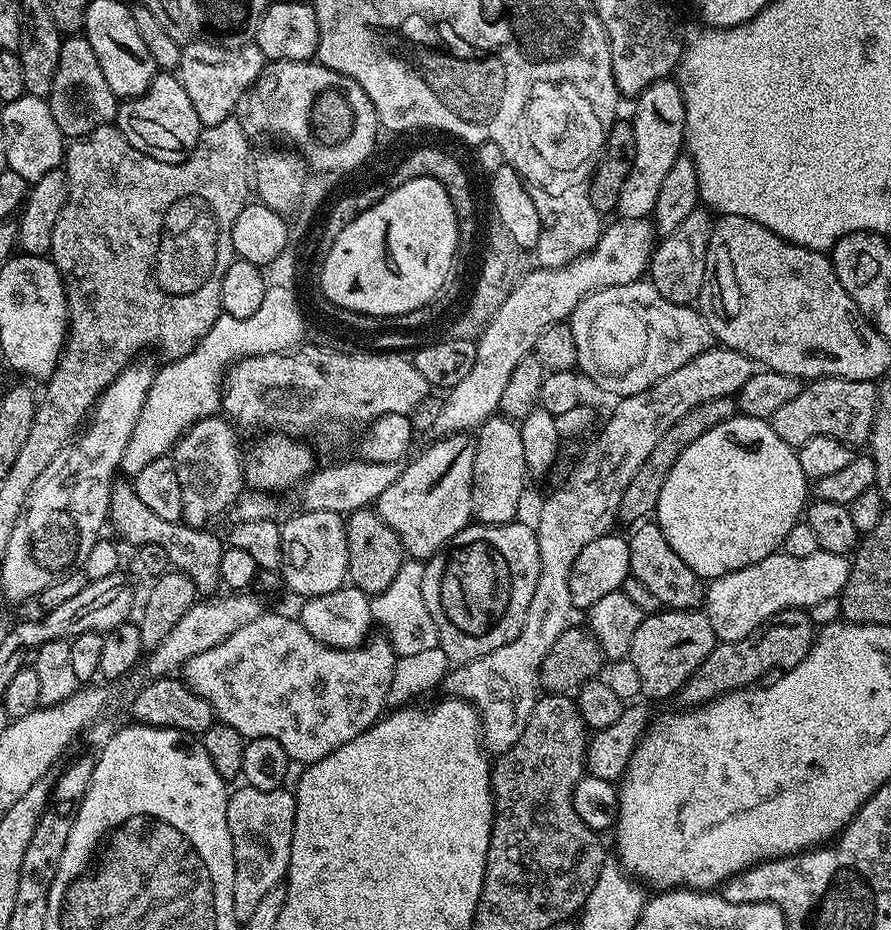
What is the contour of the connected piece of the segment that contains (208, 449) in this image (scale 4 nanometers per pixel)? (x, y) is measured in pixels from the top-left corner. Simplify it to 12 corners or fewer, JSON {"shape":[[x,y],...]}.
{"shape":[[223,415],[187,428],[170,453],[191,528],[245,491],[244,460]]}

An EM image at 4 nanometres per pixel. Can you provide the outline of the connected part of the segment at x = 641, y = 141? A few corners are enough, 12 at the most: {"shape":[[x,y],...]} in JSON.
{"shape":[[675,79],[635,97],[634,162],[622,220],[652,216],[682,154],[684,99]]}

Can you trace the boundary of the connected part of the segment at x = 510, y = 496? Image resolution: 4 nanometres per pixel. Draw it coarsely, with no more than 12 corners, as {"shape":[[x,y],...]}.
{"shape":[[499,414],[474,436],[472,514],[517,519],[530,473],[519,423]]}

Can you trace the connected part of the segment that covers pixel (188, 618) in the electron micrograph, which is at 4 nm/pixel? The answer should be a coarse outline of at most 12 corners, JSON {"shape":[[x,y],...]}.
{"shape":[[255,591],[201,599],[147,653],[149,677],[183,669],[266,608]]}

